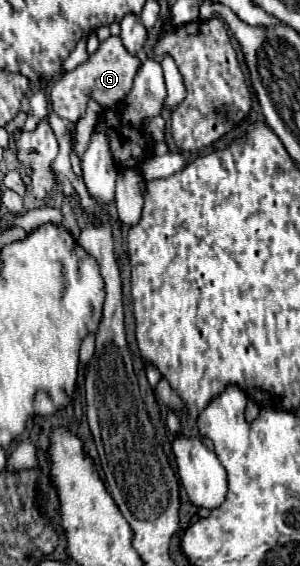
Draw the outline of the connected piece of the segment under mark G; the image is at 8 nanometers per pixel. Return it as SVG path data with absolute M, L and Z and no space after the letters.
M110 37L110 39L100 43L98 51L94 55L90 55L90 59L86 63L82 63L76 69L60 75L52 83L52 91L50 91L52 107L58 113L58 117L68 119L70 123L76 123L80 119L80 115L86 111L86 103L90 97L96 99L104 109L116 107L130 93L134 75L138 73L138 67L140 67L138 57L126 53L120 37Z

